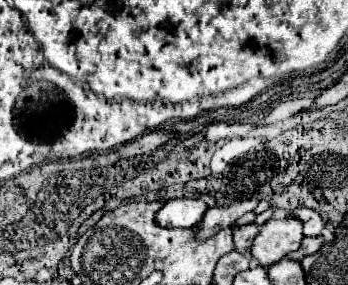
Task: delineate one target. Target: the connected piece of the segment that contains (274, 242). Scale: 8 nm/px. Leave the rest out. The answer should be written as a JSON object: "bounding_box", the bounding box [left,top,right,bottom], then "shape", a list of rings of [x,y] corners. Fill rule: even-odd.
{"bounding_box":[251,218,303,268],"shape":[[[271,218],[261,226],[261,232],[253,240],[251,256],[259,266],[267,268],[289,252],[297,250],[303,240],[303,226],[295,218]]]}

